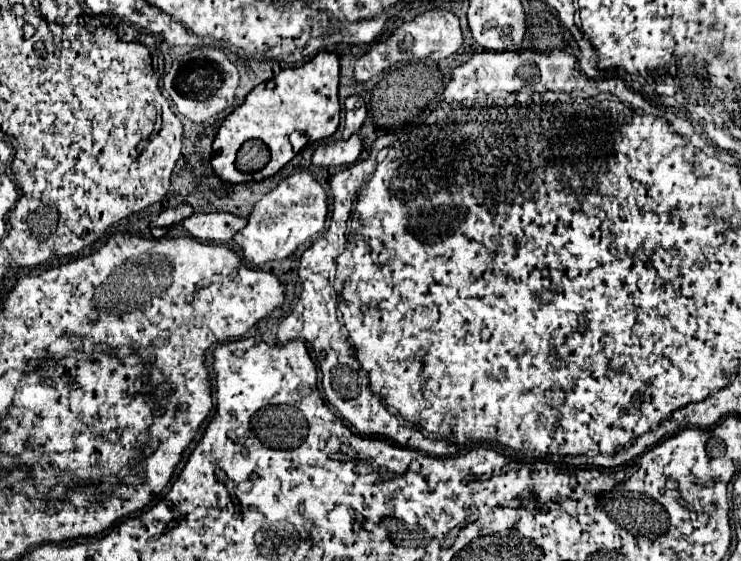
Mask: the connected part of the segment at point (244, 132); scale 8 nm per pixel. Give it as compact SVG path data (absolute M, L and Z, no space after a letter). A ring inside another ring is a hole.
M321 51L303 67L285 69L271 81L275 83L275 87L267 89L265 83L255 87L247 95L245 103L227 115L213 139L215 153L211 159L211 167L217 173L217 177L225 183L237 185L247 181L263 181L275 175L293 157L289 143L289 135L293 131L301 131L305 137L309 137L309 141L319 141L331 137L339 127L339 59L335 53ZM247 139L259 139L265 141L265 145L269 145L271 159L269 165L261 169L261 173L237 173L237 169L233 169L233 157Z

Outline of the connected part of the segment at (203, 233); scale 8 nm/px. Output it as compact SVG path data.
M195 213L183 221L183 227L201 241L229 243L245 225L245 219L239 219L231 213Z

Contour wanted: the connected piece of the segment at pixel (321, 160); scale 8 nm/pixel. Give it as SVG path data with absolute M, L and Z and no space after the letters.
M353 133L349 139L345 141L337 141L337 143L327 143L327 145L319 145L311 157L311 163L317 167L341 167L341 165L351 165L359 159L361 153L361 139L357 133Z

